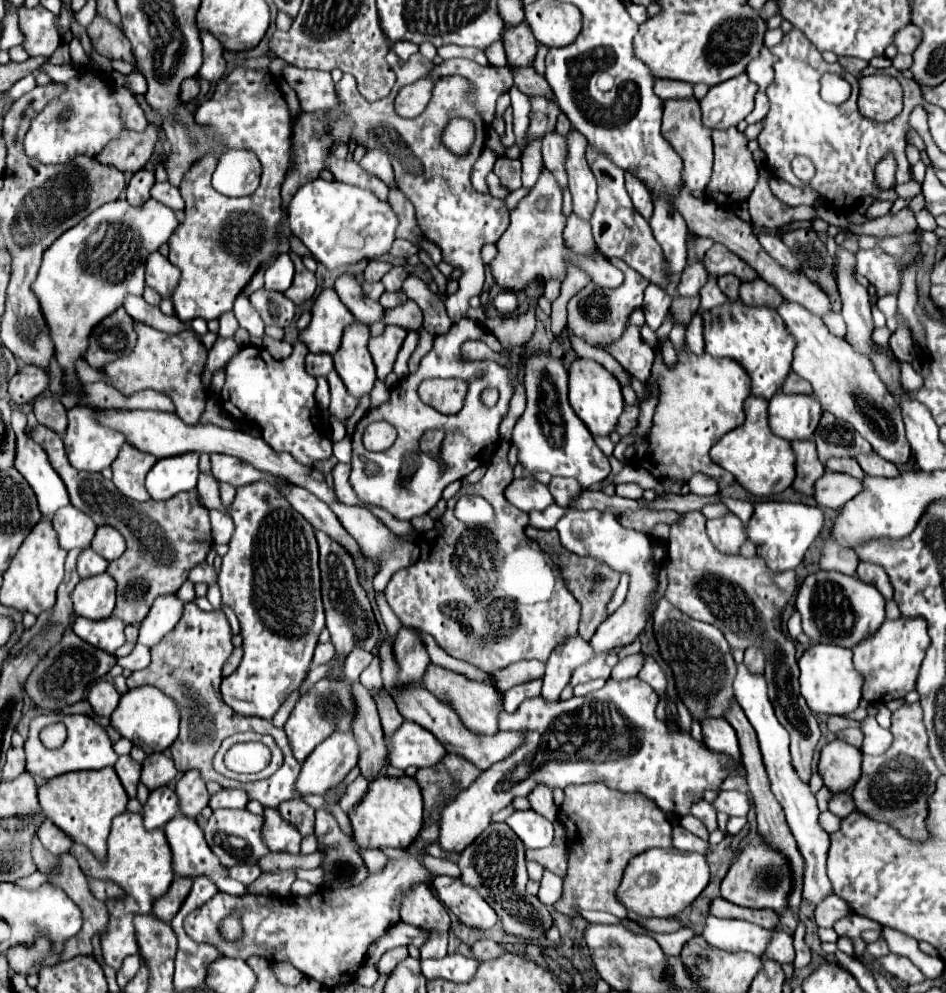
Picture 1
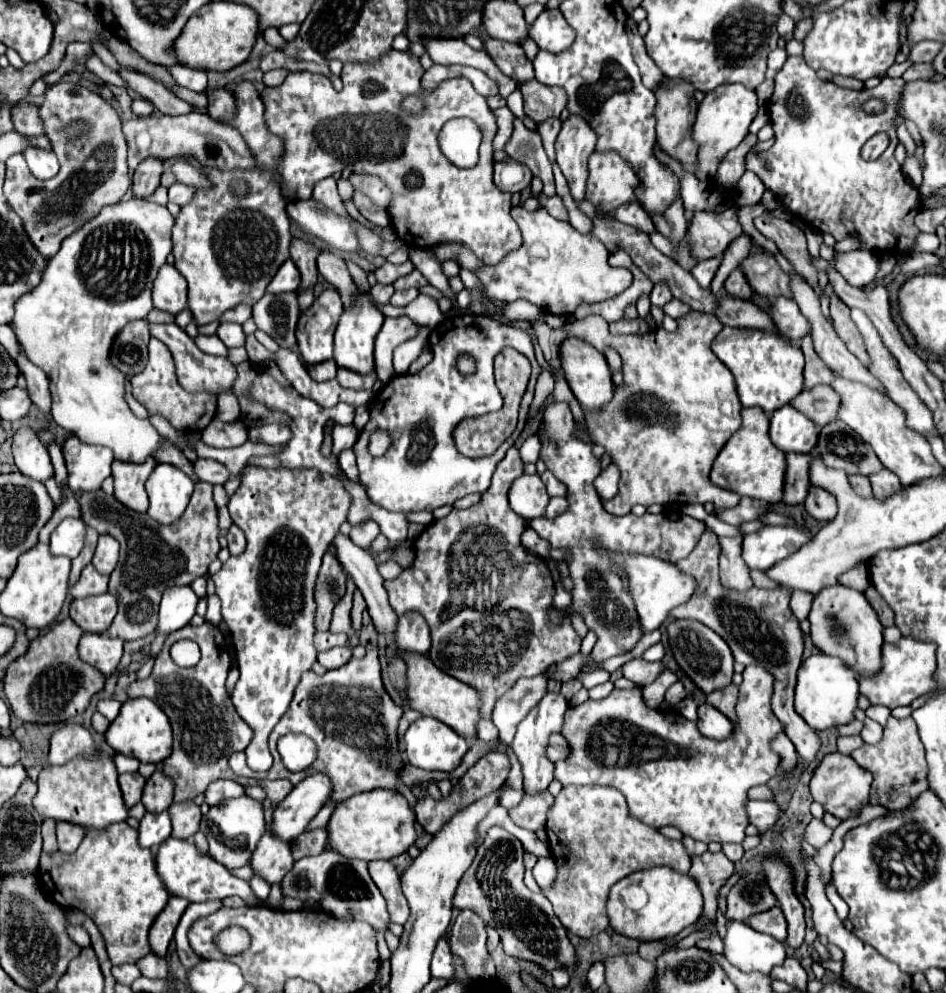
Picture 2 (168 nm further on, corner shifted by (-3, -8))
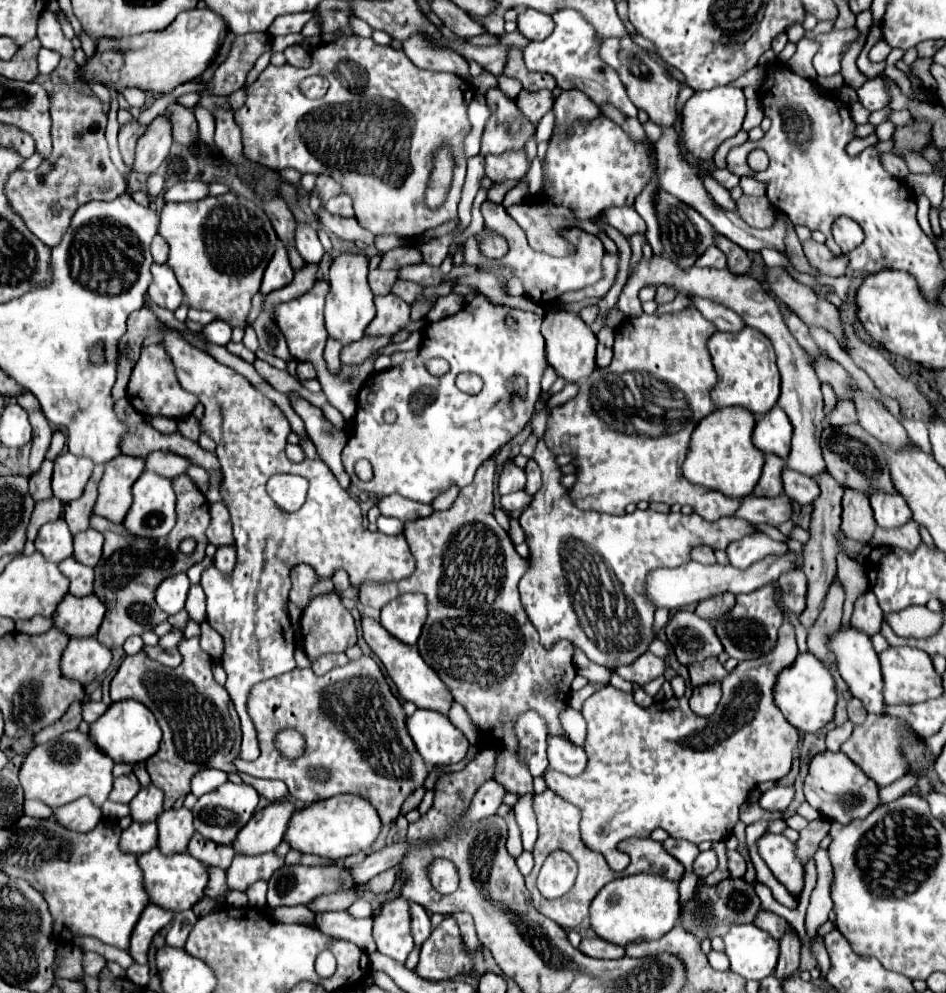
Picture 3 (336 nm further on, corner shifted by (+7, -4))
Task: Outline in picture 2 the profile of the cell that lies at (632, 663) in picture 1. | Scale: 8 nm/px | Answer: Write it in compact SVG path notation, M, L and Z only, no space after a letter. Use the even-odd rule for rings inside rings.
M637 658L623 666L623 676L639 686L645 686L645 684L653 682L663 668L665 668L663 662L645 662L645 660Z

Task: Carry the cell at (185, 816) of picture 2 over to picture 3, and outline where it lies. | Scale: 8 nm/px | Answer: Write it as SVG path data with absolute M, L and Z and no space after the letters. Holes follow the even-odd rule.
M187 808L165 810L157 818L157 830L159 830L157 848L163 850L163 854L187 852L189 838L195 832L191 810L187 810Z

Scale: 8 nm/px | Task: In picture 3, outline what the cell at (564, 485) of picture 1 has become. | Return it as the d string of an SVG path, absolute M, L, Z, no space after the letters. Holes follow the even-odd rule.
M529 460L527 466L525 466L525 474L527 474L527 484L525 484L525 492L527 494L535 494L541 486L541 470L539 466L535 464L535 460Z

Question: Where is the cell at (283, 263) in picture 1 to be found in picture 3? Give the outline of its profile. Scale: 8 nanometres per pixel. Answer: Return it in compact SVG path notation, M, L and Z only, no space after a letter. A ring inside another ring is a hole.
M281 246L275 250L265 274L263 274L263 282L261 282L261 292L269 294L273 290L279 290L283 286L287 286L293 280L293 268L289 264L287 258L287 250Z

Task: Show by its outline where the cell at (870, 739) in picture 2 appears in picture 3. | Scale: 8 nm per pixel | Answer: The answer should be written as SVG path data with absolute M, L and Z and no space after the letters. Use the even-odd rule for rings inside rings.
M853 696L847 700L847 712L849 712L849 718L853 720L853 724L861 724L863 718L867 716L867 712L863 710L863 704Z

